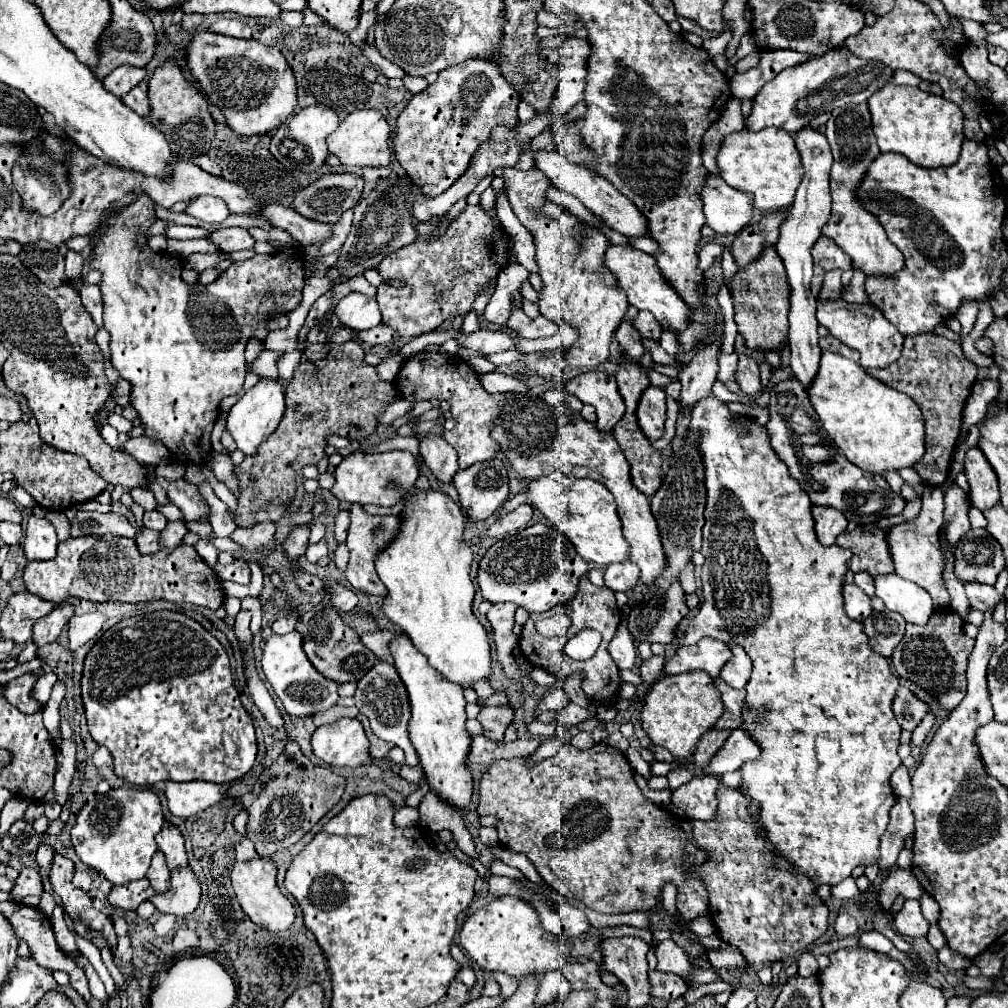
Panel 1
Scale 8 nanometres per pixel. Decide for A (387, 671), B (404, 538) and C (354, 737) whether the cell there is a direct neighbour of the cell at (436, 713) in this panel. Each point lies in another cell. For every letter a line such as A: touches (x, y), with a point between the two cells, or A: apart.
A: touches (410, 712)
B: touches (431, 664)
C: apart

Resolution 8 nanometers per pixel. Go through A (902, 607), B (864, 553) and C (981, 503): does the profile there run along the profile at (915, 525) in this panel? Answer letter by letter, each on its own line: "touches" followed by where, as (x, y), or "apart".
A: touches (918, 586)
B: touches (888, 551)
C: apart

